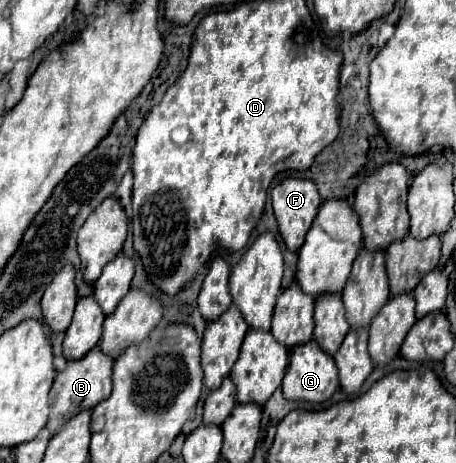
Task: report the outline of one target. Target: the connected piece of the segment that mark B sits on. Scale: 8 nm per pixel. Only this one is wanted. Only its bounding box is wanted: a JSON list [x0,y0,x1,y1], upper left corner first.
[47,348,113,436]

